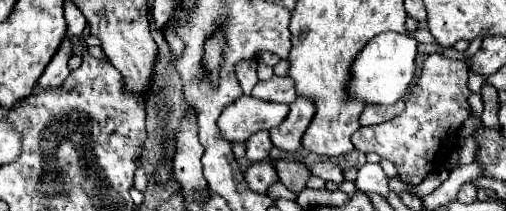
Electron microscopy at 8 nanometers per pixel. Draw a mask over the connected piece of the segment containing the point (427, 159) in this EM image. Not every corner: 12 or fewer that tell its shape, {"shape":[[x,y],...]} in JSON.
{"shape":[[432,53],[406,111],[360,127],[360,153],[418,185],[470,117],[468,65]]}

